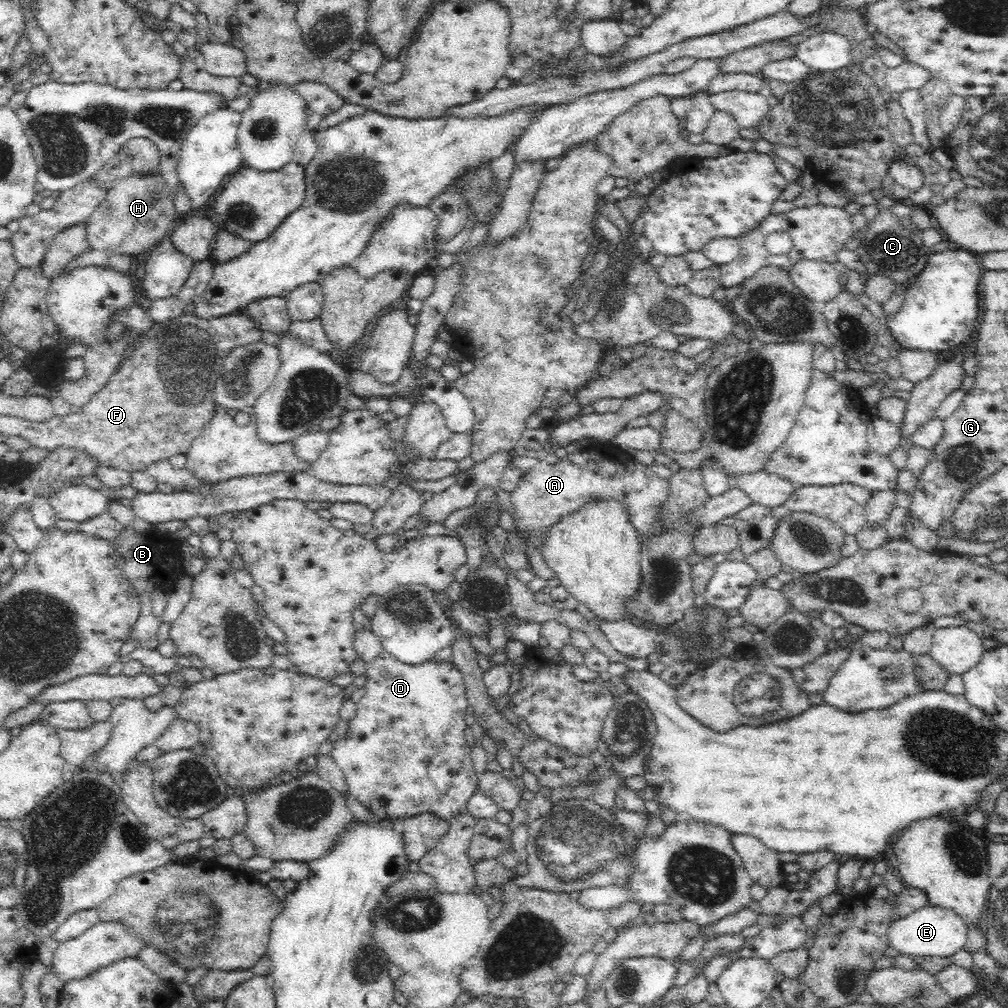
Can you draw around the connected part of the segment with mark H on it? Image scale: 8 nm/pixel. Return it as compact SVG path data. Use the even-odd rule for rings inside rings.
M162 174L146 177L129 177L119 181L114 188L107 192L105 199L99 204L99 207L89 216L87 220L88 245L91 249L100 251L112 250L113 252L135 257L148 250L151 246L159 243L172 232L172 229L179 221L175 214L174 194L166 187Z

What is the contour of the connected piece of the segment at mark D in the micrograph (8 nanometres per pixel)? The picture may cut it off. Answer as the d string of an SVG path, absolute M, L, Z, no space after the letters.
M362 628L357 631L354 638L354 651L356 651L357 659L366 663L365 676L366 684L363 686L365 693L357 702L356 716L348 721L348 733L344 738L339 739L333 743L333 750L331 751L331 757L334 762L342 769L342 774L346 779L346 786L348 792L361 802L366 808L372 812L378 818L384 821L395 820L400 824L401 821L413 817L414 815L422 813L432 813L438 818L444 820L451 819L455 814L464 814L467 812L467 802L469 798L477 790L478 773L472 767L472 759L470 758L470 747L464 739L464 731L466 730L466 722L464 721L463 712L466 711L466 707L469 706L467 698L465 697L465 684L463 683L463 675L453 663L438 662L436 660L427 661L423 664L412 666L403 664L402 662L394 659L380 644L379 638L368 628Z

